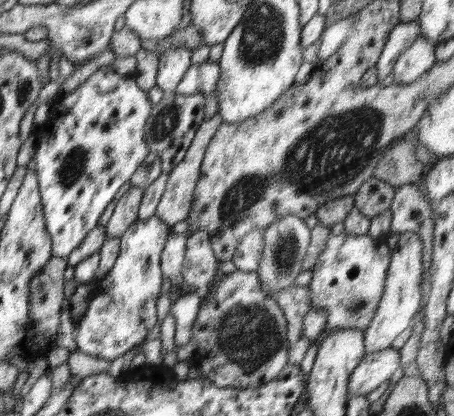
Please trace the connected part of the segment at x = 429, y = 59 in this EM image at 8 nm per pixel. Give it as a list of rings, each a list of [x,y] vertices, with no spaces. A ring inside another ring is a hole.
[[[420,35],[411,47],[408,47],[396,61],[392,84],[410,85],[425,76],[434,64],[437,44]]]

